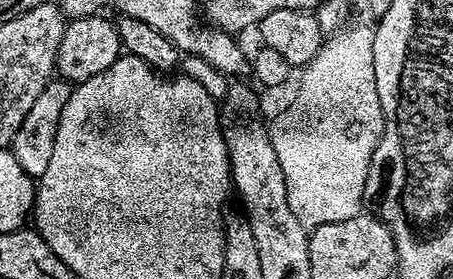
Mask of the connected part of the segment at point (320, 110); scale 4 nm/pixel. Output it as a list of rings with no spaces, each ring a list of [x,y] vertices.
[[[346,24],[325,37],[322,49],[311,64],[305,65],[298,93],[290,105],[269,125],[280,170],[284,170],[284,186],[288,190],[288,206],[300,218],[300,226],[313,230],[328,222],[344,222],[363,211],[366,179],[370,164],[375,163],[374,152],[382,140],[382,107],[376,94],[374,69],[374,28],[366,24]]]

